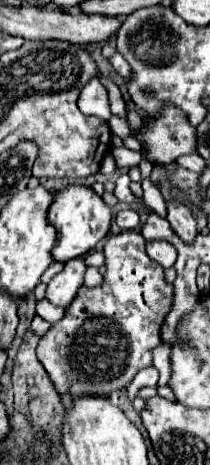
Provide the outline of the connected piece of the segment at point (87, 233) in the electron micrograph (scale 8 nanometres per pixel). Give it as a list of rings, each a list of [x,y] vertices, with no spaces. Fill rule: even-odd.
[[[69,185],[55,193],[55,199],[47,211],[47,221],[57,229],[57,241],[51,255],[53,259],[65,263],[69,259],[89,253],[97,247],[101,239],[105,239],[111,227],[111,209],[91,187]]]

